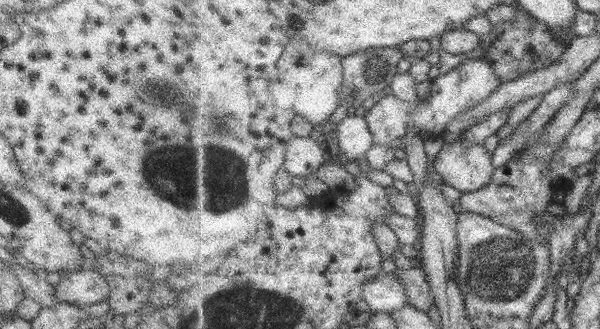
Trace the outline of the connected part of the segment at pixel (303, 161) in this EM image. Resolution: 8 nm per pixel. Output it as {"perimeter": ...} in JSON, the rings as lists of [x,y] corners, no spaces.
{"perimeter":[[[296,136],[287,147],[283,167],[292,176],[305,177],[317,172],[327,161],[327,151],[321,141]]]}

